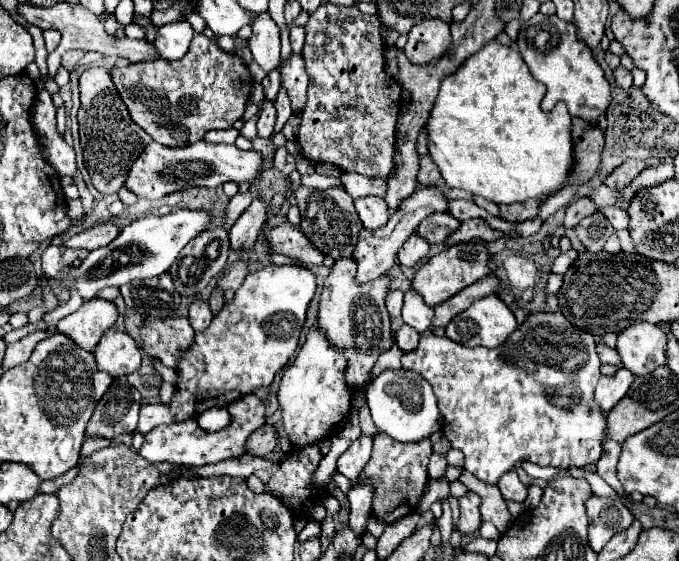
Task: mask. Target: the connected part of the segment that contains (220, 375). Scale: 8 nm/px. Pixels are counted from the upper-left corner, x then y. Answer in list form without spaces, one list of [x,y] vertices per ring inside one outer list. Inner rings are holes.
[[[266,266],[246,276],[244,284],[236,290],[234,300],[226,302],[222,310],[214,316],[212,324],[204,332],[194,334],[194,342],[182,352],[176,364],[176,390],[168,404],[156,402],[140,408],[138,432],[150,432],[160,424],[184,422],[194,416],[200,416],[208,408],[222,408],[230,402],[256,392],[260,386],[270,386],[274,376],[288,364],[290,356],[298,348],[300,330],[304,326],[306,308],[316,290],[316,276],[304,266]]]

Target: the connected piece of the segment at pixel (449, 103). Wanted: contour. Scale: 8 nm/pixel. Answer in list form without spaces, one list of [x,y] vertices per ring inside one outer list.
[[[496,40],[484,44],[476,54],[468,56],[454,74],[446,76],[426,122],[428,154],[438,166],[444,184],[448,188],[468,190],[494,204],[526,202],[548,196],[554,188],[560,188],[564,180],[568,180],[568,168],[572,166],[572,136],[568,136],[572,118],[562,104],[552,112],[542,112],[545,91],[544,84],[532,76],[518,50],[502,46]]]

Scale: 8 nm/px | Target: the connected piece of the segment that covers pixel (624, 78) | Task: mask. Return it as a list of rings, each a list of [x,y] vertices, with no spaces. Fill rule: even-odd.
[[[618,66],[618,68],[614,70],[614,78],[616,78],[616,82],[618,82],[620,88],[624,88],[624,90],[632,88],[632,72],[630,72],[630,70]]]

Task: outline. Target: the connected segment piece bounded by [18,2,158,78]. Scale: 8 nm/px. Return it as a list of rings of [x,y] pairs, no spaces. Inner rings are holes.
[[[60,2],[58,6],[52,6],[52,8],[38,8],[38,6],[18,6],[20,14],[36,24],[38,28],[42,30],[48,30],[48,28],[56,28],[62,32],[62,38],[57,49],[48,55],[47,65],[48,73],[51,78],[54,78],[58,68],[60,67],[60,61],[62,55],[66,50],[74,50],[74,48],[82,48],[82,50],[94,50],[94,52],[100,52],[104,56],[118,56],[118,58],[128,58],[130,62],[152,62],[156,60],[158,54],[154,54],[154,44],[148,42],[148,40],[130,40],[130,38],[124,38],[124,36],[110,36],[108,32],[104,32],[104,26],[102,22],[90,12],[86,10],[82,4],[68,4],[68,2]]]

